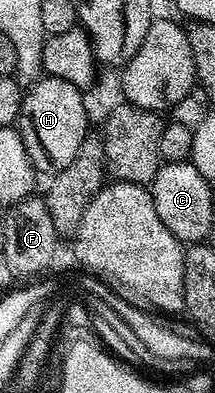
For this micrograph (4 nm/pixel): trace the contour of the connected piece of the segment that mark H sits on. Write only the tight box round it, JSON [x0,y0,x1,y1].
[19,76,89,175]

